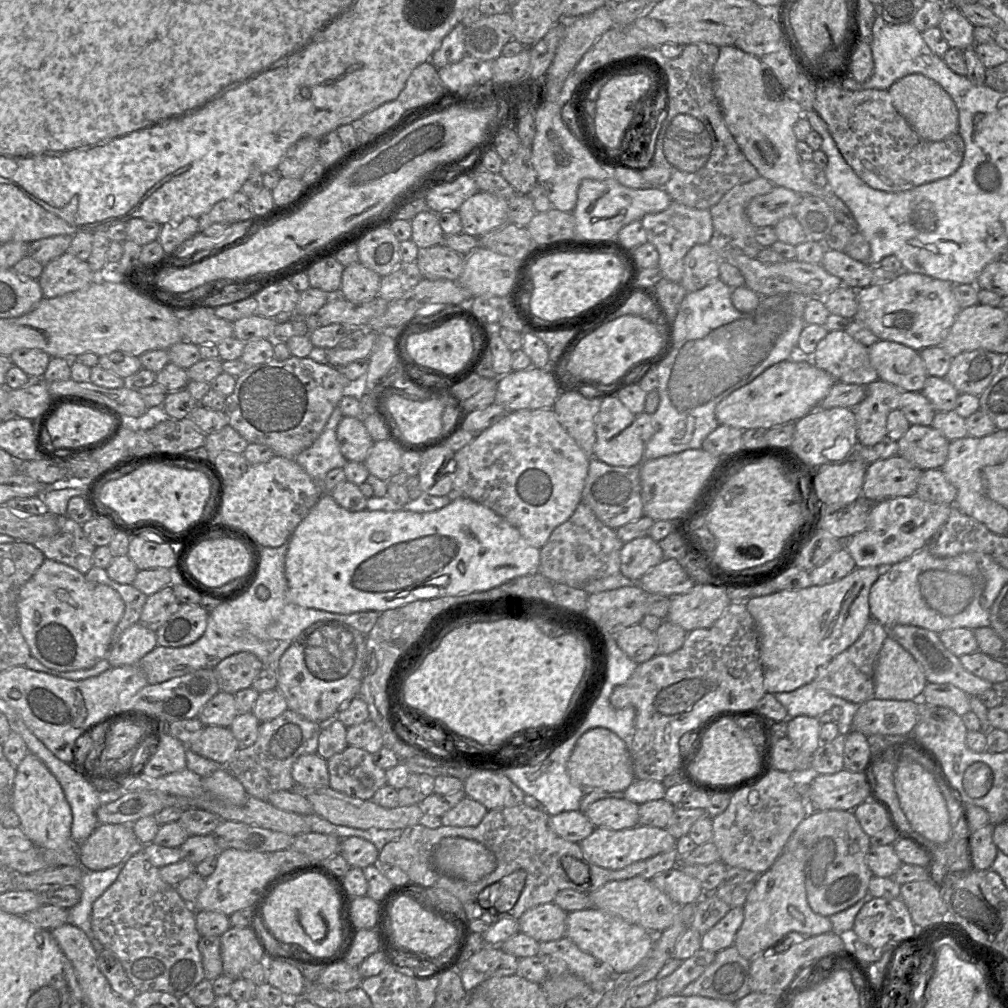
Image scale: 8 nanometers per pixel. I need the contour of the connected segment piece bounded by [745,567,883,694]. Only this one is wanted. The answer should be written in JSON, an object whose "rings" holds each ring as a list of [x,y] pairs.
{"rings":[[[856,567],[850,574],[831,584],[812,585],[798,590],[782,590],[766,596],[750,597],[745,601],[755,621],[766,692],[772,694],[791,692],[811,683],[820,668],[857,641],[872,619],[868,598],[870,589],[882,573],[882,569]]]}

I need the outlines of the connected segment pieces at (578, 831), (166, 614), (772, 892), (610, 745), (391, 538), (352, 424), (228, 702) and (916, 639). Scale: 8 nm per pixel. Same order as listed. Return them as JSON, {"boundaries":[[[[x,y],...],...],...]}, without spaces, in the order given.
{"boundaries":[[[[581,810],[565,811],[549,816],[548,826],[559,837],[575,843],[580,843],[595,829]]],[[[172,585],[165,586],[148,596],[140,616],[140,623],[152,631],[157,631],[178,610],[179,604]]],[[[800,844],[793,851],[782,851],[774,864],[759,876],[750,890],[744,908],[744,920],[738,929],[734,946],[746,959],[777,945],[787,934],[797,932],[805,937],[832,931],[829,917],[813,912],[807,900],[805,887],[805,865],[807,848]]],[[[604,727],[592,728],[578,739],[567,762],[567,771],[572,781],[585,790],[625,791],[635,780],[626,742]]],[[[324,493],[307,516],[296,527],[288,540],[288,550],[285,557],[285,576],[288,584],[288,601],[299,606],[337,614],[351,614],[362,611],[376,611],[381,613],[417,600],[487,591],[513,578],[538,573],[539,564],[540,549],[529,545],[517,528],[489,507],[464,496],[432,512],[420,513],[405,510],[371,511],[368,509],[355,512],[348,511],[338,505],[331,493]]],[[[343,416],[337,426],[337,440],[341,453],[348,461],[363,462],[374,443],[358,417]]],[[[220,691],[205,704],[197,718],[204,726],[230,727],[238,714],[234,694]]],[[[895,625],[889,630],[889,637],[896,640],[907,650],[922,668],[927,682],[937,684],[952,684],[969,696],[979,696],[993,688],[993,684],[967,671],[959,657],[951,653],[940,641],[939,634],[913,625]]]]}

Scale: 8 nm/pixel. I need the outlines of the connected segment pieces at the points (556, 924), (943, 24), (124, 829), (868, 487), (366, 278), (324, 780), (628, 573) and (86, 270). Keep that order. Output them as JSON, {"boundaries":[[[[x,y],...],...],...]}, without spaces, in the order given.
{"boundaries":[[[[553,902],[540,904],[519,917],[519,931],[539,943],[559,940],[565,937],[567,914]]],[[[945,5],[938,25],[951,48],[966,50],[974,47],[974,25],[962,14],[958,7]]],[[[99,824],[79,847],[79,865],[93,871],[114,867],[136,840],[132,824]]],[[[900,455],[867,465],[862,496],[870,502],[908,497],[916,493],[923,470]]],[[[361,263],[344,268],[339,295],[354,303],[364,303],[379,296],[381,276]]],[[[317,753],[303,754],[292,765],[292,777],[300,787],[329,786],[327,759]]],[[[650,536],[623,543],[620,551],[620,573],[632,581],[640,578],[664,559],[657,541]]],[[[65,252],[44,266],[38,282],[43,297],[54,298],[88,287],[96,275],[87,261]]]]}

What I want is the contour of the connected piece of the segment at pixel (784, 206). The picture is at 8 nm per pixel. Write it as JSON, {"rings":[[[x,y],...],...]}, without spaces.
{"rings":[[[774,186],[769,193],[754,197],[746,207],[746,214],[757,228],[774,227],[781,219],[792,216],[799,202],[797,192]]]}

